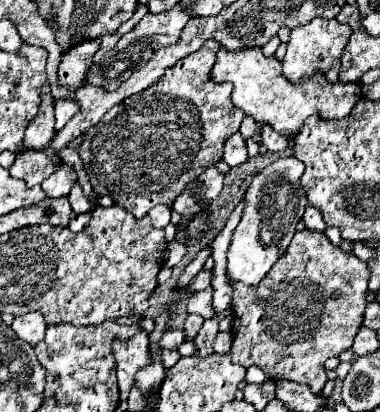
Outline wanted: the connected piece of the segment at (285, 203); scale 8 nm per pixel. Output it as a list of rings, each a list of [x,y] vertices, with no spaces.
[[[295,156],[277,158],[273,164],[261,170],[245,192],[245,210],[243,218],[233,234],[233,242],[227,254],[229,266],[227,276],[243,284],[259,284],[265,274],[271,270],[277,258],[287,250],[295,234],[297,222],[303,218],[307,208],[307,194],[301,186],[301,174],[305,166]]]

